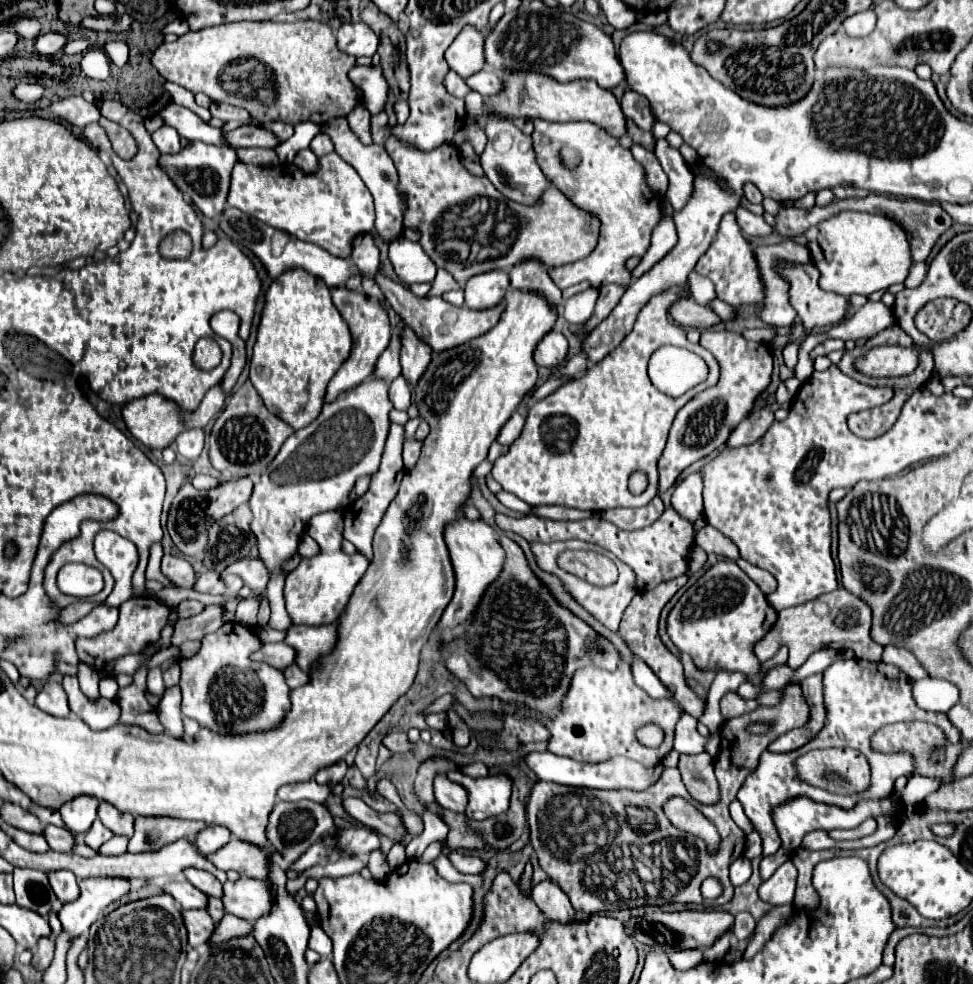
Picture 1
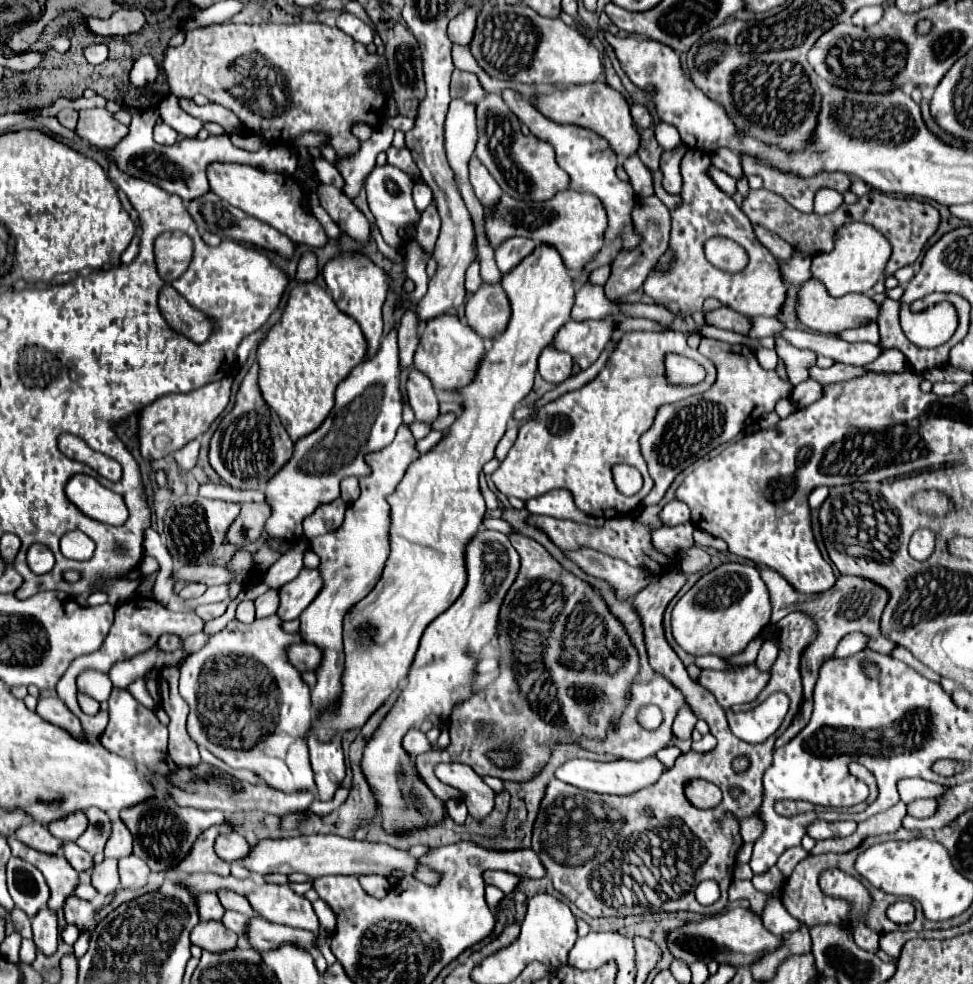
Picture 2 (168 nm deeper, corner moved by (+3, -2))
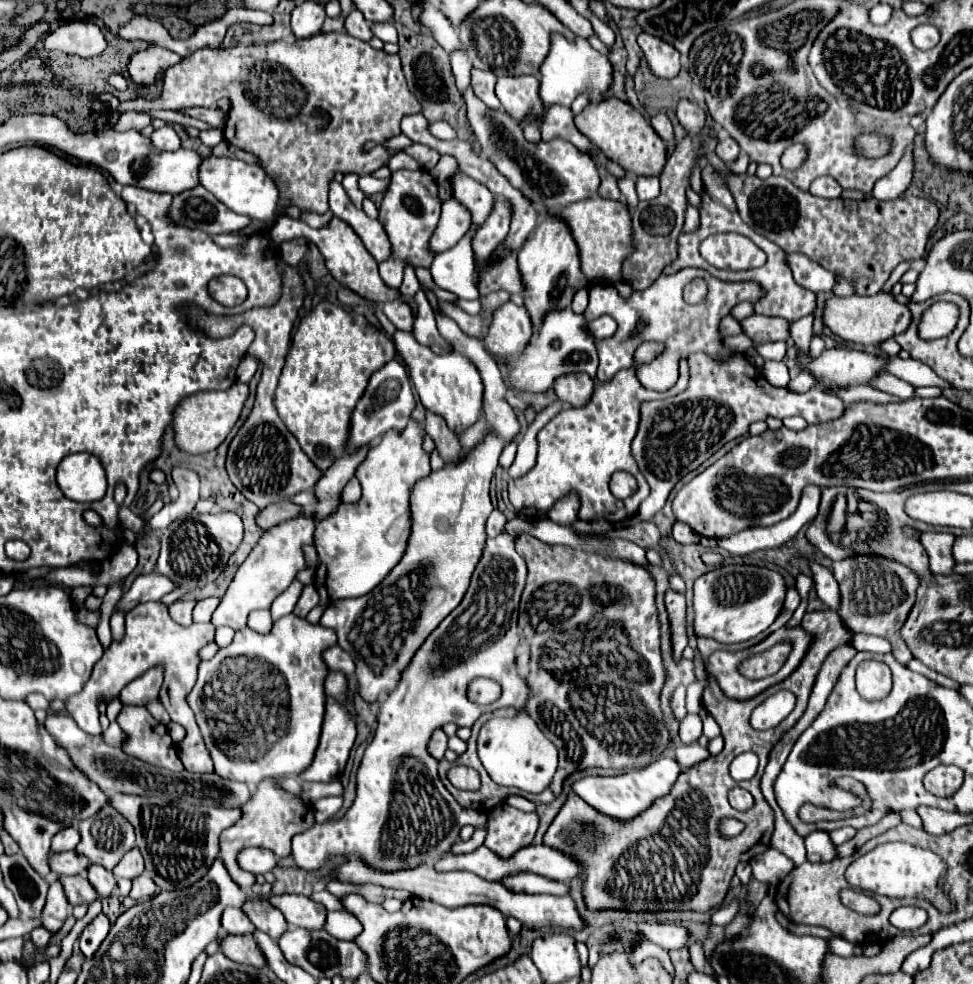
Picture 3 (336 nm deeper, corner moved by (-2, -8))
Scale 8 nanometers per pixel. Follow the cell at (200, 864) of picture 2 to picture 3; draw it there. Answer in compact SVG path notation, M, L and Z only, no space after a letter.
M267 778L267 780L263 780L257 786L257 792L243 806L243 818L233 828L227 828L221 834L221 852L219 852L219 856L223 858L223 862L225 862L231 878L241 888L251 888L255 884L255 876L249 874L249 872L243 872L239 868L239 862L237 862L239 852L243 848L249 848L249 846L271 846L271 850L279 858L287 858L291 854L291 838L297 832L305 832L313 824L315 824L313 808L311 806L305 806L299 800L299 796L285 792L279 786L279 778Z

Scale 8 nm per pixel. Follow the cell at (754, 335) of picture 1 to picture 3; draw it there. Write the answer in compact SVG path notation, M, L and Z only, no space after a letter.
M893 356L893 358L889 358L887 370L891 374L895 374L897 378L903 378L905 382L913 384L913 386L939 386L939 388L949 386L935 372L931 372L923 362L917 362L913 358L901 360L899 356Z

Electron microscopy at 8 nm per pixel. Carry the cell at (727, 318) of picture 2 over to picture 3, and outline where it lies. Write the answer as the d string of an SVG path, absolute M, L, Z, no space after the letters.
M749 316L743 322L743 330L747 336L753 338L755 344L761 342L777 342L777 340L787 340L789 338L789 320L783 320L779 316Z

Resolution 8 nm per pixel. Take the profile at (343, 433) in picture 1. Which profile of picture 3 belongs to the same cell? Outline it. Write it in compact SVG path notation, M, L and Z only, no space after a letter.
M399 360L387 362L381 370L377 370L371 376L369 386L353 412L347 452L361 448L361 446L367 446L371 442L377 442L377 438L381 438L387 430L393 430L393 428L403 430L411 418L413 406L415 406L415 400L413 400L409 376L405 376L405 366Z

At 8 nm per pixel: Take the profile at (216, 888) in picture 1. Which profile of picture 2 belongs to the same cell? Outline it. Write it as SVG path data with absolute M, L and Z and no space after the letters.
M218 890L218 898L220 898L220 902L222 902L222 906L224 906L226 910L242 912L242 914L246 914L248 918L254 918L254 916L256 916L256 912L250 908L248 900L246 900L244 896L232 892L232 890Z

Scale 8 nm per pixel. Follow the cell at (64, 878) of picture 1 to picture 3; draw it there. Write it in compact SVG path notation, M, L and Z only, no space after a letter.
M99 914L91 924L85 926L85 930L83 930L81 938L79 938L81 940L81 952L87 958L91 958L97 952L99 944L107 938L109 930L111 930L111 922L107 920L105 914Z

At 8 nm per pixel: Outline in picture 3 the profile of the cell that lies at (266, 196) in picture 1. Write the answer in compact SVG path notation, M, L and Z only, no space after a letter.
M207 156L199 166L199 184L203 184L221 204L229 210L255 218L259 222L273 222L277 218L277 202L279 192L275 182L255 164L247 164L243 160L227 158L227 156Z

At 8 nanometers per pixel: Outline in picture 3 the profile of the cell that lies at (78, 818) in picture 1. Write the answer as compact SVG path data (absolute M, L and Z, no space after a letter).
M65 828L63 832L55 834L53 836L53 842L51 842L51 850L55 854L59 852L69 852L69 850L75 850L75 846L79 844L79 832L75 828Z

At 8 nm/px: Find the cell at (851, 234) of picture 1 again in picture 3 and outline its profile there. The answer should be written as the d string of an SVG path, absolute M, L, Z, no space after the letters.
M837 274L837 284L835 284L835 288L833 288L833 294L835 294L835 296L853 296L853 294L855 294L855 288L853 288L851 282L847 282L845 278L841 278L841 276Z

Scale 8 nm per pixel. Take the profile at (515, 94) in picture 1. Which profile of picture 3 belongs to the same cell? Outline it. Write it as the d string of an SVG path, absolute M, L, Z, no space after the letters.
M617 98L589 104L579 116L575 116L575 124L595 146L605 152L607 158L625 168L625 172L633 176L661 176L663 164L667 162L667 146L651 128L649 120L645 120L631 104Z

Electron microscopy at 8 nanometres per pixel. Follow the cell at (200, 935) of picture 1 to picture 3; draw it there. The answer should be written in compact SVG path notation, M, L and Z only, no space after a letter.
M225 936L221 948L223 954L233 962L255 968L267 966L267 960L263 960L263 952L259 952L259 946L255 944L253 936Z

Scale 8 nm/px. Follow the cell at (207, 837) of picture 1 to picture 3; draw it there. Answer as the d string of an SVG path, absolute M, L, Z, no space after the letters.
M245 848L239 854L239 866L253 874L267 874L277 866L277 856L267 848Z

